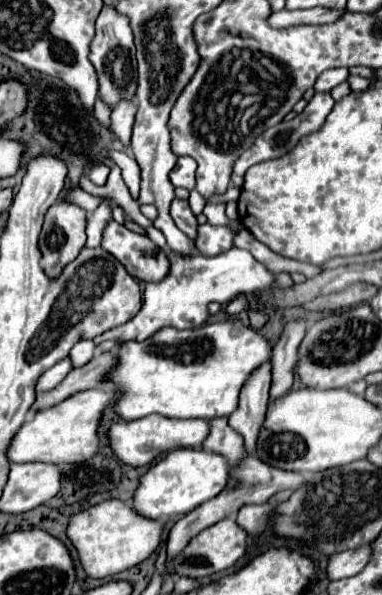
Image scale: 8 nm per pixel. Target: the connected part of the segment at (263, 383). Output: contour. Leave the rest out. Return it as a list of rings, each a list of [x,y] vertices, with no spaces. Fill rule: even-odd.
[[[270,361],[254,369],[246,379],[242,393],[238,397],[238,409],[230,415],[230,425],[244,437],[246,451],[254,455],[256,437],[266,417],[266,403],[270,399]]]

